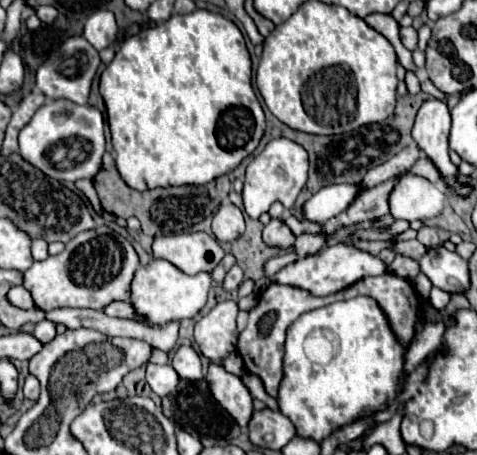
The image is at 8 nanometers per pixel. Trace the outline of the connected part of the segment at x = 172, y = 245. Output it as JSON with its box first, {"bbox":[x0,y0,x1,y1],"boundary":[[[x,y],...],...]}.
{"bbox":[153,232,225,274],"boundary":[[[169,232],[155,238],[153,256],[175,264],[185,274],[211,274],[225,256],[219,242],[205,232],[181,233]]]}

